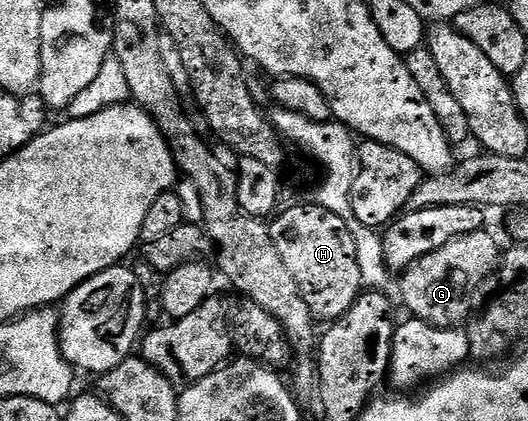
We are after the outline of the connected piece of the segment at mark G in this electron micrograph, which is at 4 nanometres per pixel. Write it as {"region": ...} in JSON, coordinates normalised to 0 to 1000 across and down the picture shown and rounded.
{"region":[[[915,544],[867,561],[763,644],[758,698],[782,753],[822,774],[869,777],[919,724],[917,675],[945,639],[951,610],[951,584],[924,553]]]}

